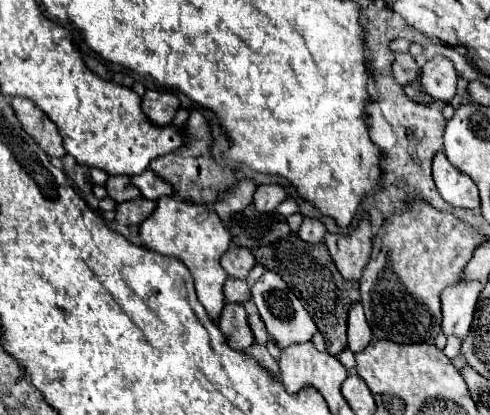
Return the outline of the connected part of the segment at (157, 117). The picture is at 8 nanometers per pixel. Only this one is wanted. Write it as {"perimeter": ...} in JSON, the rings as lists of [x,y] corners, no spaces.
{"perimeter":[[[146,90],[146,94],[142,96],[142,110],[154,124],[170,124],[178,108],[180,100],[170,92]]]}

